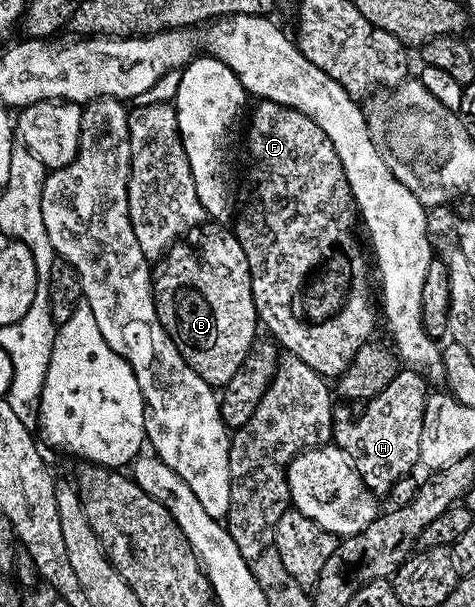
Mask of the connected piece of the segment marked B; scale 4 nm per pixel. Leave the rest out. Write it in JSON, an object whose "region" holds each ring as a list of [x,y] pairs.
{"region":[[[230,228],[205,230],[201,231],[202,243],[198,246],[198,254],[194,254],[190,246],[175,244],[162,255],[153,267],[152,285],[156,316],[176,344],[180,356],[184,356],[192,372],[200,375],[209,386],[221,388],[228,384],[228,380],[232,380],[232,376],[236,376],[236,372],[244,364],[252,344],[259,337],[260,323],[252,296],[248,256],[244,256],[244,248],[240,248],[237,234]]]}

